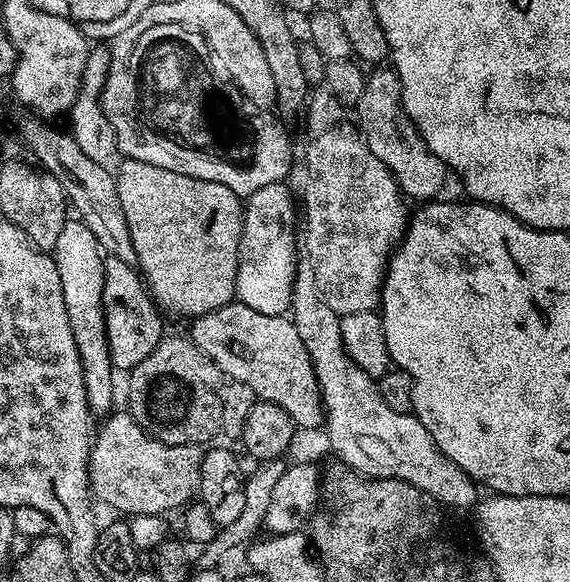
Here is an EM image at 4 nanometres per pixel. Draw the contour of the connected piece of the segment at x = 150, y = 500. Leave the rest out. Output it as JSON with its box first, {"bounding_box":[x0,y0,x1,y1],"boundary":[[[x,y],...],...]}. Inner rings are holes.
{"bounding_box":[89,410,203,518],"boundary":[[[125,410],[114,411],[100,422],[101,429],[98,432],[96,429],[89,449],[89,487],[100,503],[102,500],[110,504],[117,514],[129,518],[139,515],[160,516],[176,508],[184,509],[198,495],[203,455],[198,445],[165,444],[156,435],[146,431]]]}

